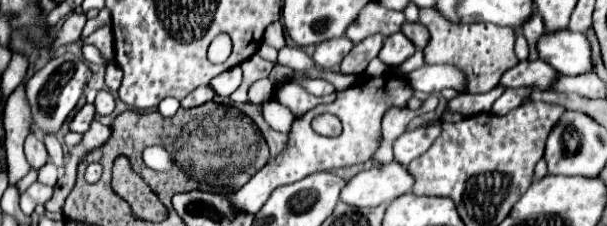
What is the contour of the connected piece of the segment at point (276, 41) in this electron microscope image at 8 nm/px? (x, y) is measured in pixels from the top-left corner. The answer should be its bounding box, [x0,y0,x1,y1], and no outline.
[264,21,286,49]

